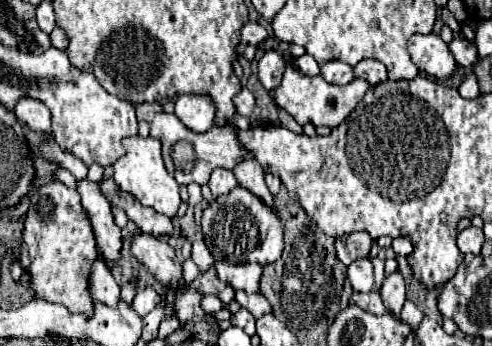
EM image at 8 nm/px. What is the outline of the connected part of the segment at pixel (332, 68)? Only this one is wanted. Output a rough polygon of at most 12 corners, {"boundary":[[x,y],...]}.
{"boundary":[[341,61],[321,65],[327,83],[347,85],[353,77],[353,67]]}

